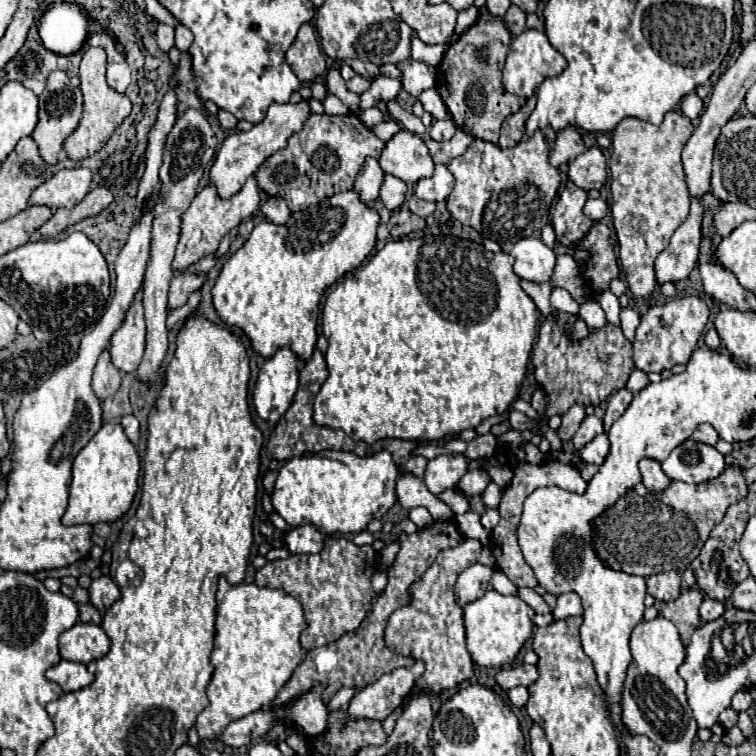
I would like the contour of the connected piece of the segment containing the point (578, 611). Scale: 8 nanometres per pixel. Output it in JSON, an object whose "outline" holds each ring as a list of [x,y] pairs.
{"outline":[[[563,593],[557,597],[557,605],[551,611],[553,619],[567,619],[573,615],[583,615],[583,605],[577,593]]]}

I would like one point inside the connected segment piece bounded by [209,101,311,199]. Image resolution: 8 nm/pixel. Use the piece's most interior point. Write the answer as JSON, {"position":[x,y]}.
{"position":[241,154]}

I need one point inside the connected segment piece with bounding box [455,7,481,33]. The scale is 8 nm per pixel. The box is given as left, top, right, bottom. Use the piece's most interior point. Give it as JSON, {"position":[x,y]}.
{"position":[467,18]}

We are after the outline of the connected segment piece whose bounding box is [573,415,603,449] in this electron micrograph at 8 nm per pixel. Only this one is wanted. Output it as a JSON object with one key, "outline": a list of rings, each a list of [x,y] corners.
{"outline":[[[595,415],[585,417],[583,423],[581,423],[581,427],[577,429],[577,433],[573,437],[575,449],[581,449],[585,443],[589,443],[593,437],[597,437],[601,433],[603,433],[603,421],[599,417],[595,417]]]}

